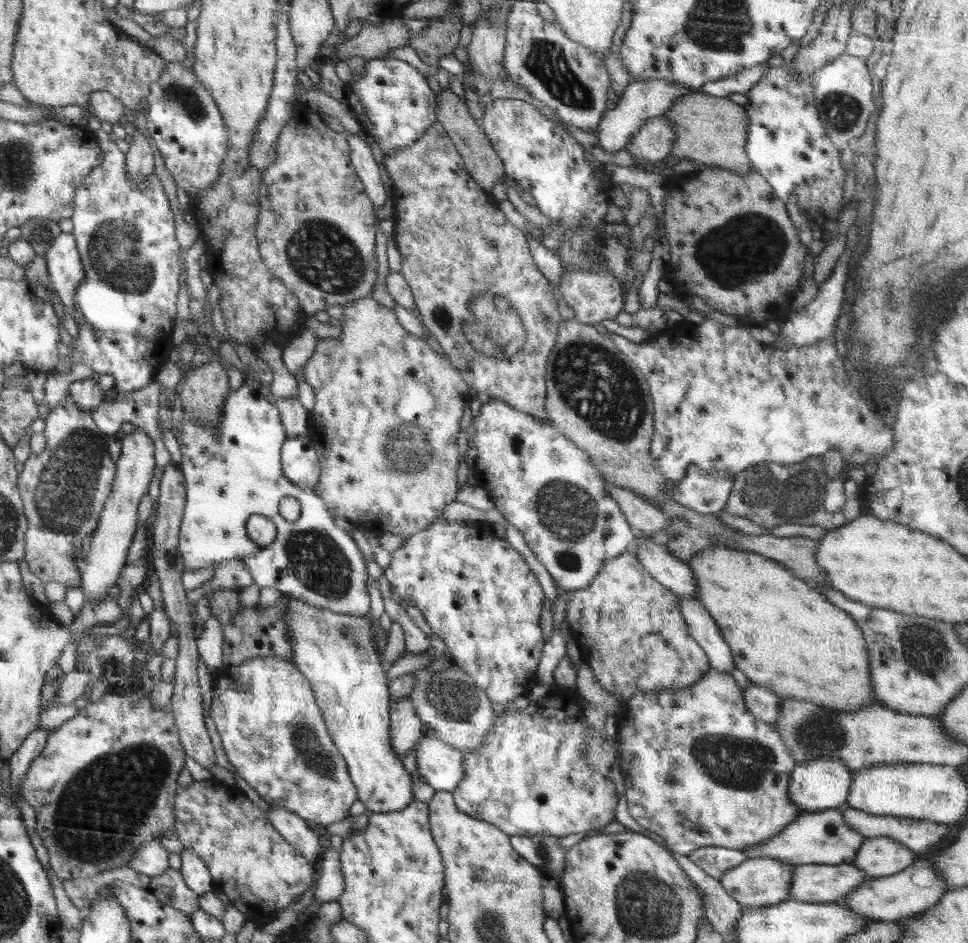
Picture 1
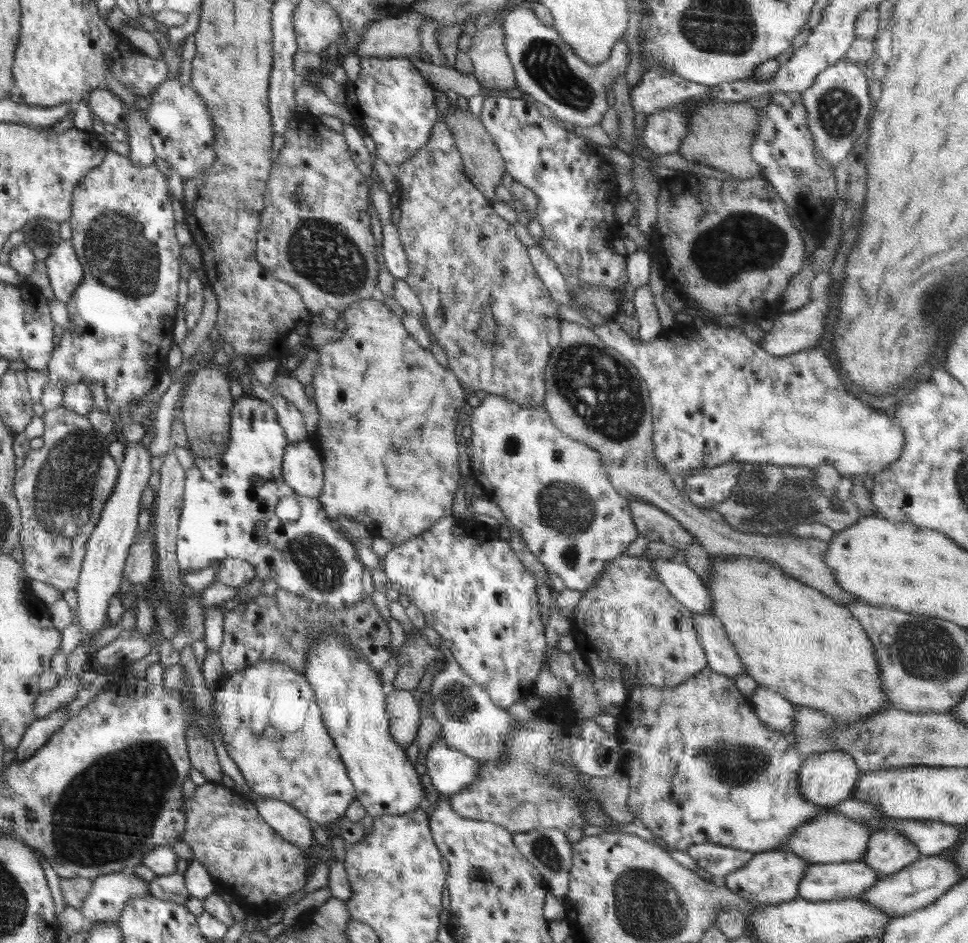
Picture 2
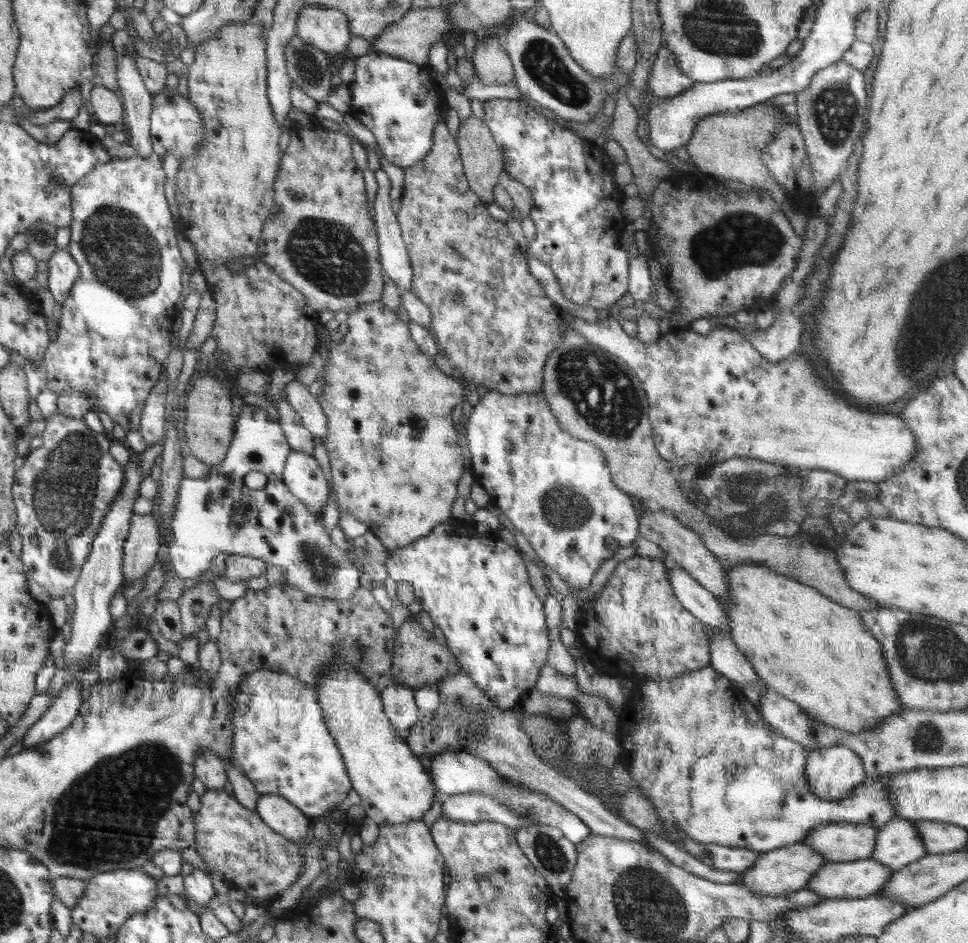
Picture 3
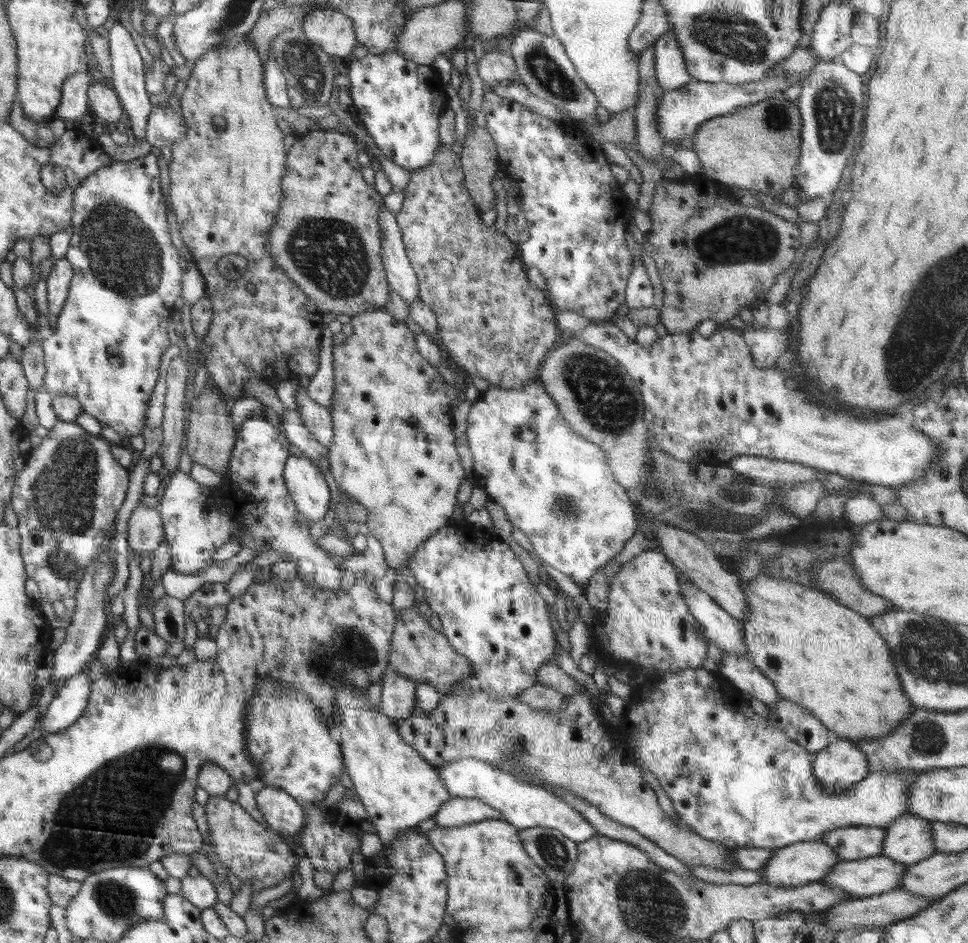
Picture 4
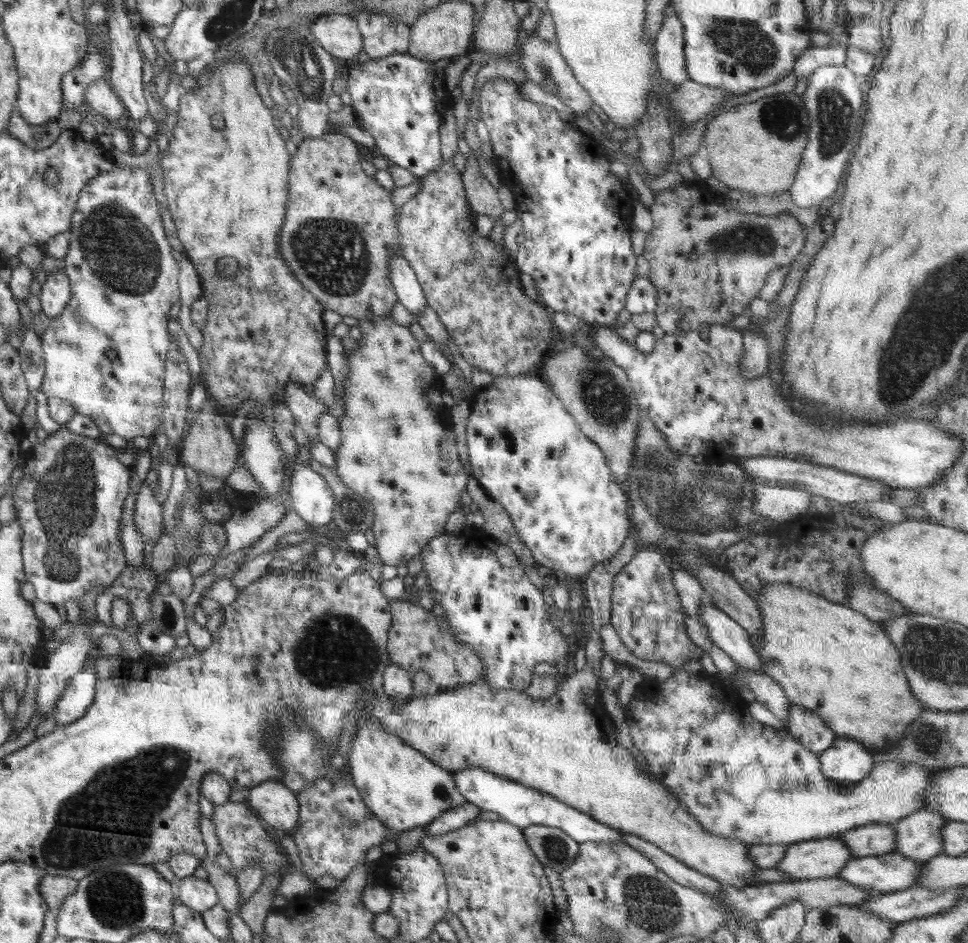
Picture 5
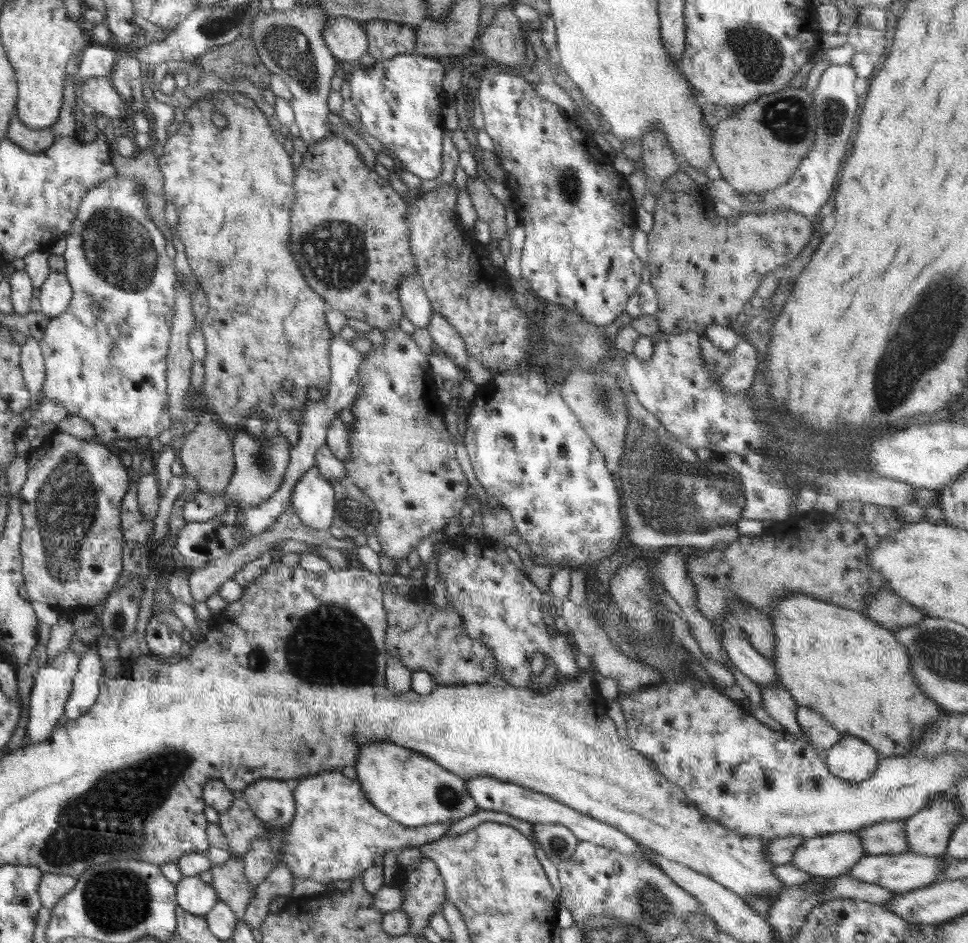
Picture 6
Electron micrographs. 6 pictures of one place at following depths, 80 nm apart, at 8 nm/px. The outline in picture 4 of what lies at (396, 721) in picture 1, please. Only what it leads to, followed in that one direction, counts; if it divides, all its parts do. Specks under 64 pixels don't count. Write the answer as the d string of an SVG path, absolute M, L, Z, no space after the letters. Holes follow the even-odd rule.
M391 668L382 680L380 712L394 719L409 718L414 711L416 683Z

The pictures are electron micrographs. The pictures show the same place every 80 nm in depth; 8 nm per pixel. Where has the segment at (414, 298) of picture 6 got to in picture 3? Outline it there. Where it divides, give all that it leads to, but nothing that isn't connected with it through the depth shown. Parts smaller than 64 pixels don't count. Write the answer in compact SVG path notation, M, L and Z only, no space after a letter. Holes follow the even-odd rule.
M387 176L377 179L379 189L375 200L378 236L381 241L381 266L387 278L393 280L402 291L411 291L413 270L408 249L401 235L397 215L391 207L390 181Z

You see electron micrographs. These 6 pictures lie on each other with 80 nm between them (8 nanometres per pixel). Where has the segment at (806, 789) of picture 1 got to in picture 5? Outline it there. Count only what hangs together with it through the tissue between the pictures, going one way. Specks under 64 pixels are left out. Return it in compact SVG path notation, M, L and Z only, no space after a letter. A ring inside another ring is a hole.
M839 739L819 753L821 773L839 784L864 780L875 765L868 747L853 739Z

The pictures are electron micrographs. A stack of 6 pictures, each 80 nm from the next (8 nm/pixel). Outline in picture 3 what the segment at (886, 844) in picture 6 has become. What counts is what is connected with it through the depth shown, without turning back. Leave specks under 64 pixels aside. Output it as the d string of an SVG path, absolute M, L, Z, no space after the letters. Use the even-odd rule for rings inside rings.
M826 823L813 828L801 843L819 852L828 863L872 856L878 829L869 824Z

